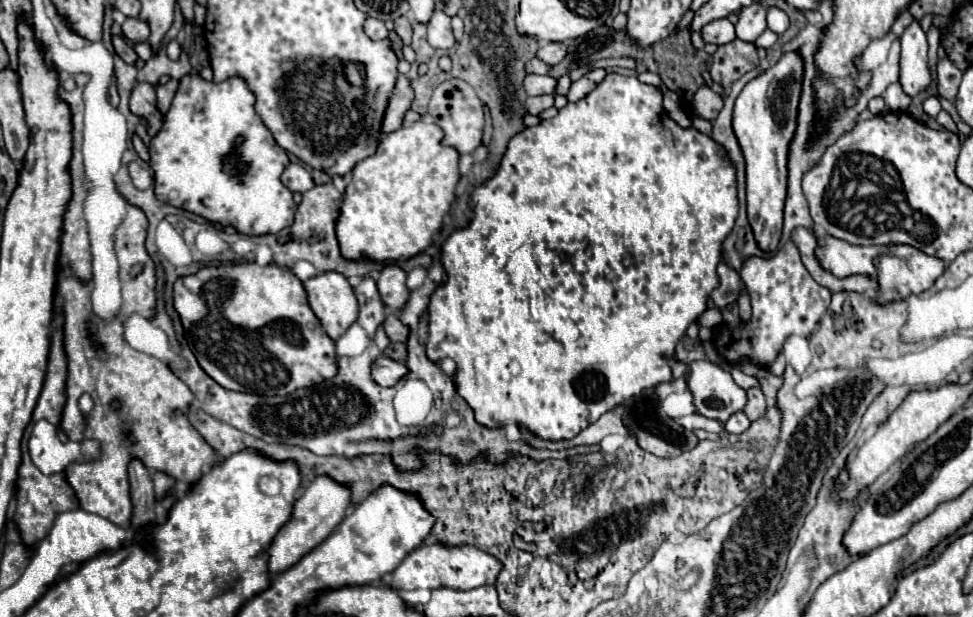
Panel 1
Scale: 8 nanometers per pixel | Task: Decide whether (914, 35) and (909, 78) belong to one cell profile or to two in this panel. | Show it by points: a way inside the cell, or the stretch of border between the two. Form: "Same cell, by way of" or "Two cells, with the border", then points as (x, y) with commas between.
Same cell, by way of (911, 55)

